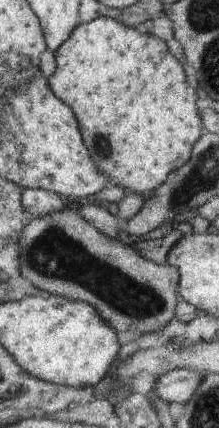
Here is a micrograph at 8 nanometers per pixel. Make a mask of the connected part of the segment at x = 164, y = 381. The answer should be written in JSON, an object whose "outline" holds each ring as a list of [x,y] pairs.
{"outline":[[[177,368],[159,375],[153,384],[154,394],[168,403],[184,404],[200,384],[200,374]]]}

